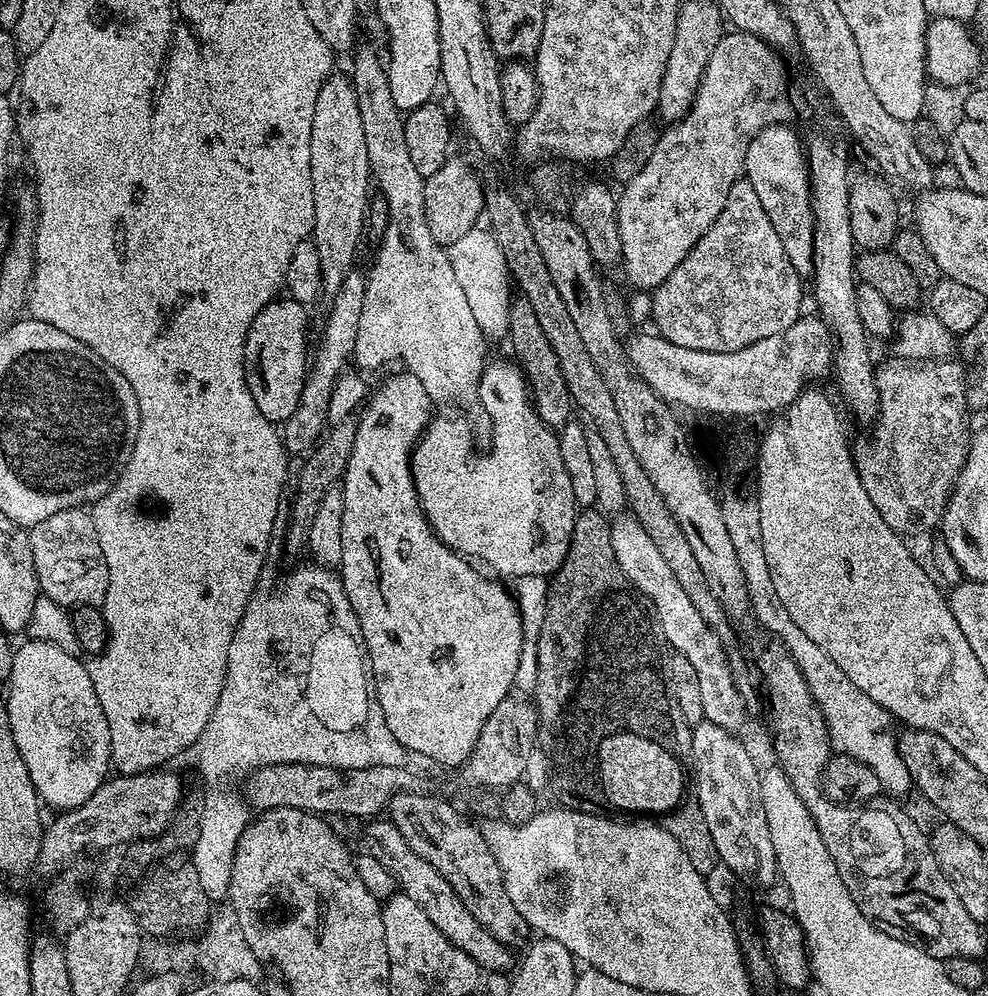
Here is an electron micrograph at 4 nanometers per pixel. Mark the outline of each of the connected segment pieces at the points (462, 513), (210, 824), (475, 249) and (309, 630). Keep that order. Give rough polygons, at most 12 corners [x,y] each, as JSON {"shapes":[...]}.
{"shapes":[[[489,359],[492,449],[437,415],[424,517],[500,578],[551,577],[578,505],[521,366]],[[212,788],[190,862],[212,902],[227,897],[250,823],[237,793]],[[472,228],[447,254],[482,334],[509,335],[506,255]],[[315,562],[244,611],[212,784],[405,767],[344,583]]]}

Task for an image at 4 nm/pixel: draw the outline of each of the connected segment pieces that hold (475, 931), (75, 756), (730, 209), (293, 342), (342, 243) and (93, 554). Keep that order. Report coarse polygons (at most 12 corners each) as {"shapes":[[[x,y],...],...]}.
{"shapes":[[[391,820],[364,836],[399,891],[485,973],[513,949],[466,910],[450,882],[406,846]],[[12,653],[10,730],[41,801],[77,808],[109,775],[85,661]],[[754,186],[655,289],[678,346],[738,352],[801,319]],[[261,310],[244,347],[258,410],[283,425],[310,365],[308,312]],[[329,76],[310,130],[324,292],[357,263],[370,188],[362,114]],[[87,507],[27,533],[43,595],[103,605],[108,567]]]}

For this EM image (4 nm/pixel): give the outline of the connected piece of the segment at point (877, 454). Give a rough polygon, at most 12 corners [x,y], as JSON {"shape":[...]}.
{"shape":[[963,363],[876,368],[856,469],[905,538],[931,533],[968,457]]}

